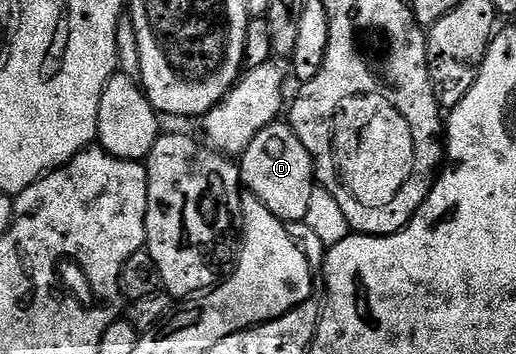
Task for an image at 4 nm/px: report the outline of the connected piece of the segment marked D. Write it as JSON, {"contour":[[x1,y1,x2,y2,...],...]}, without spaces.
{"contour":[[289,123,270,124,264,130,260,130,260,134,256,134,256,138,252,138,248,150,240,157,240,180,247,193,255,195,272,214,278,216,282,221,305,221,308,214,308,202,312,199,312,190,316,187,314,163,308,150,304,150,304,142,300,142,300,138,296,138]]}

